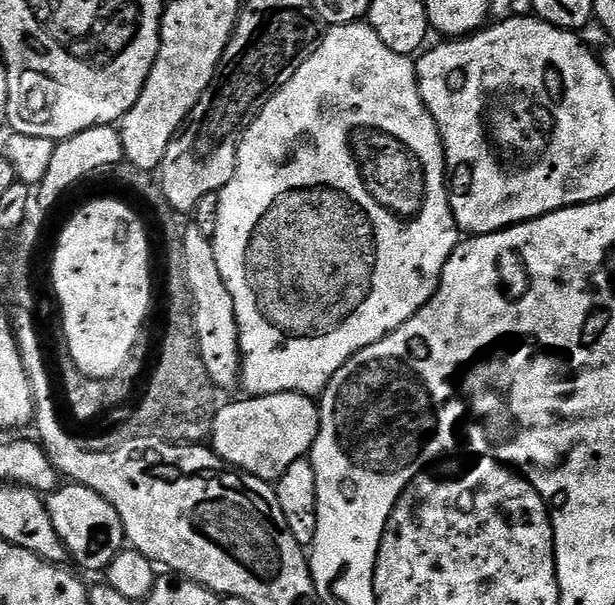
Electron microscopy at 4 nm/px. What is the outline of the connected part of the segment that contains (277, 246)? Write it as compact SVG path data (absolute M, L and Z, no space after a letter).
M367 22L337 24L329 27L321 35L316 49L312 51L310 58L306 58L306 62L302 62L302 66L298 66L294 78L290 78L290 82L286 82L282 90L274 93L270 102L266 102L266 106L258 114L258 118L250 127L244 129L234 178L230 178L230 182L226 182L226 186L218 194L218 226L210 239L214 258L218 262L218 271L222 274L222 282L226 282L230 298L234 298L236 325L240 331L240 384L248 396L300 392L303 396L315 397L323 393L330 378L334 378L334 374L342 370L342 366L351 356L358 354L366 346L374 346L374 342L386 338L394 330L398 330L398 326L410 322L410 318L414 318L414 314L418 314L418 310L422 310L422 306L430 302L430 298L438 290L450 254L462 239L452 208L440 208L440 204L434 202L430 194L424 197L424 204L416 220L403 224L387 218L388 211L373 203L372 197L364 193L364 188L360 188L360 180L356 180L356 168L352 168L352 160L348 160L348 148L344 148L344 132L352 128L396 132L396 136L408 140L426 162L434 162L434 166L444 166L444 143L430 110L424 105L416 81L413 57L394 54L394 50L390 50L390 46L386 46L382 38L374 34Z

